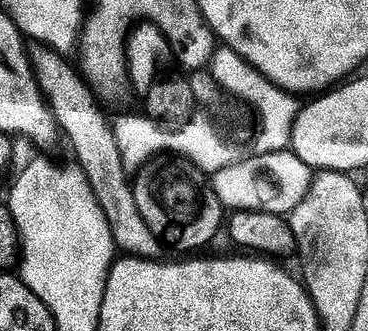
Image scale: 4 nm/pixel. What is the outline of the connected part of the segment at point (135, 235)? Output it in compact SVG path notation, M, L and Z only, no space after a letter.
M33 42L28 45L27 53L34 68L37 86L45 95L61 132L67 140L69 138L77 156L76 163L87 176L92 191L95 192L96 199L107 216L114 247L128 257L158 261L164 255L162 253L165 252L165 248L139 214L132 183L125 168L123 148L118 144L112 123L105 119L97 106L98 99L92 89L80 76L76 67L73 68L63 58L65 56L52 47Z

